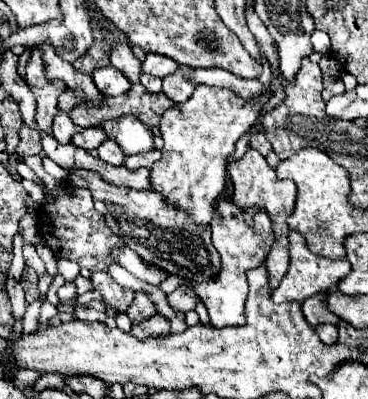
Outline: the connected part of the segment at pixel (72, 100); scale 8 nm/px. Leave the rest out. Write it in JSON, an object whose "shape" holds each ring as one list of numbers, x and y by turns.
{"shape":[[67,90,65,93,62,93,59,97,57,108,63,111,70,111,77,105,81,105,83,99,79,99,81,95,75,93,72,90]]}

